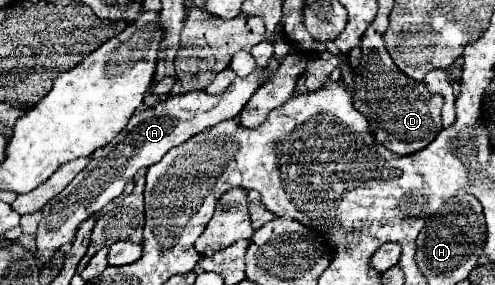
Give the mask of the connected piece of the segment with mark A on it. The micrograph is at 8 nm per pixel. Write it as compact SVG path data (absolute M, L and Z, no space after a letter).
M264 40L258 46L254 46L250 54L254 56L254 60L258 64L258 72L254 72L246 78L236 78L232 82L232 86L228 86L226 92L208 94L204 90L194 90L194 92L172 94L152 108L134 112L128 126L118 136L114 136L112 142L98 148L94 152L92 162L58 194L58 198L50 200L42 208L42 220L36 230L36 258L42 260L44 264L48 264L50 258L56 254L56 250L60 250L64 244L70 244L74 240L78 226L86 218L100 212L108 202L112 202L116 196L120 196L130 178L134 178L140 170L160 162L162 156L170 148L186 142L194 134L198 134L222 120L238 116L242 112L242 108L246 106L246 102L252 98L252 94L264 84L262 70L274 56L274 42Z

